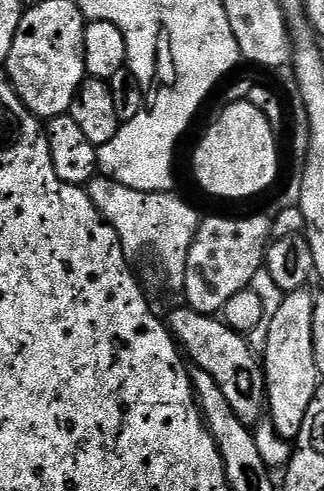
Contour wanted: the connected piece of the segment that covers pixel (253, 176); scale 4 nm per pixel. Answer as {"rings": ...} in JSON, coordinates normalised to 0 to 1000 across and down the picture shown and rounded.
{"rings":[[[762,202],[691,220],[645,257],[593,318],[593,350],[605,367],[654,399],[679,407],[765,407],[815,391],[864,350],[864,318],[852,312],[858,279],[833,265],[833,248],[809,224],[784,224]]]}

